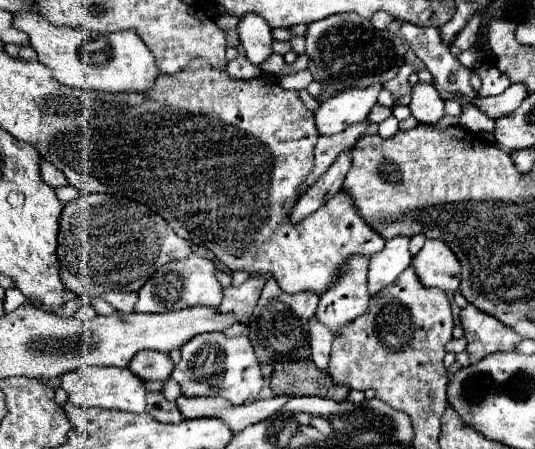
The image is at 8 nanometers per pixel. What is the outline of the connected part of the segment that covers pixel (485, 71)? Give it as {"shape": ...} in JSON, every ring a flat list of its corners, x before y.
{"shape":[[481,66,475,72,483,80,481,90,477,92,481,98,485,98,485,96,497,96,497,94,505,92,507,86,509,86,509,78,505,78,505,74,499,72,495,66]]}

